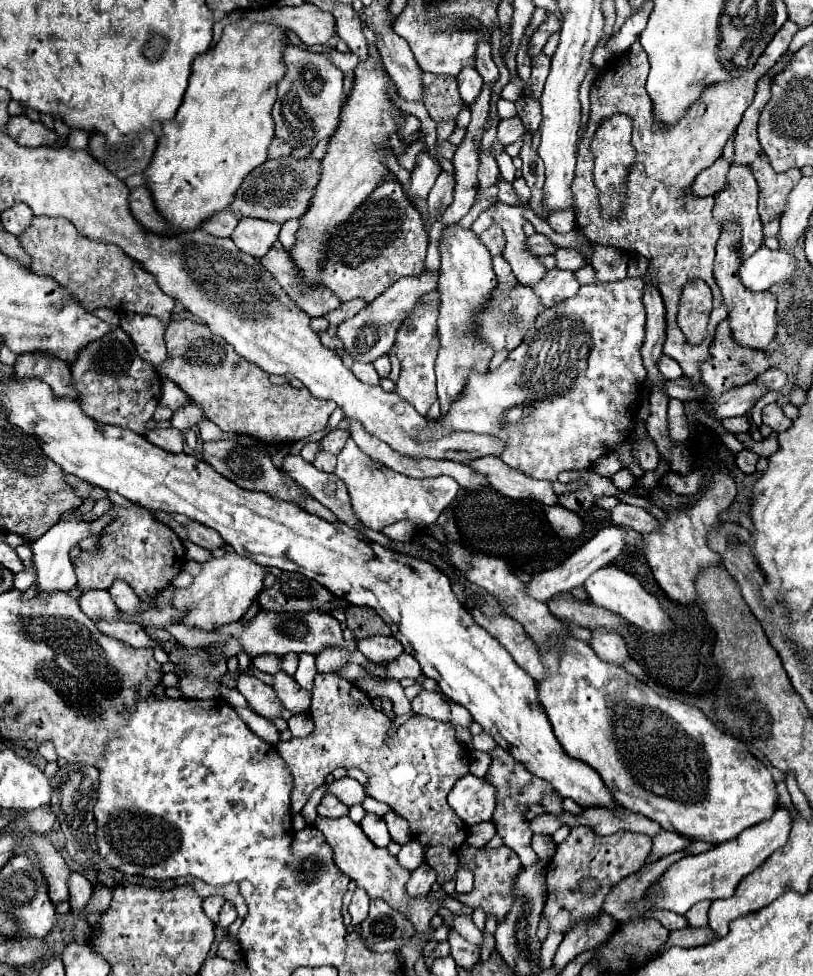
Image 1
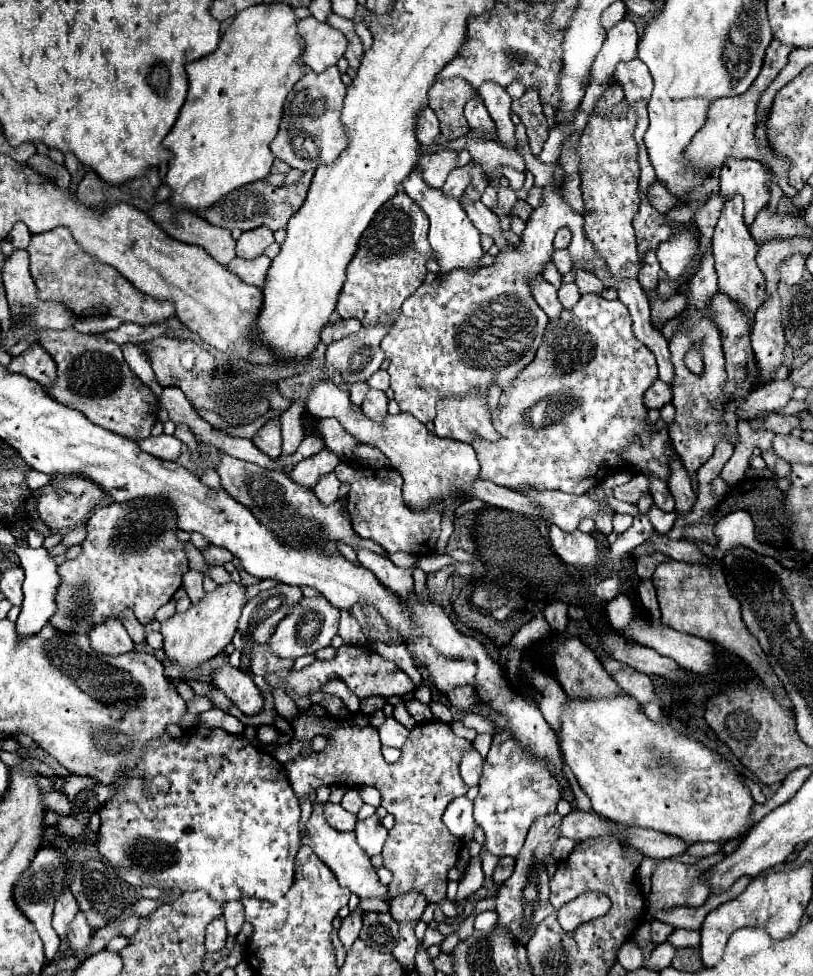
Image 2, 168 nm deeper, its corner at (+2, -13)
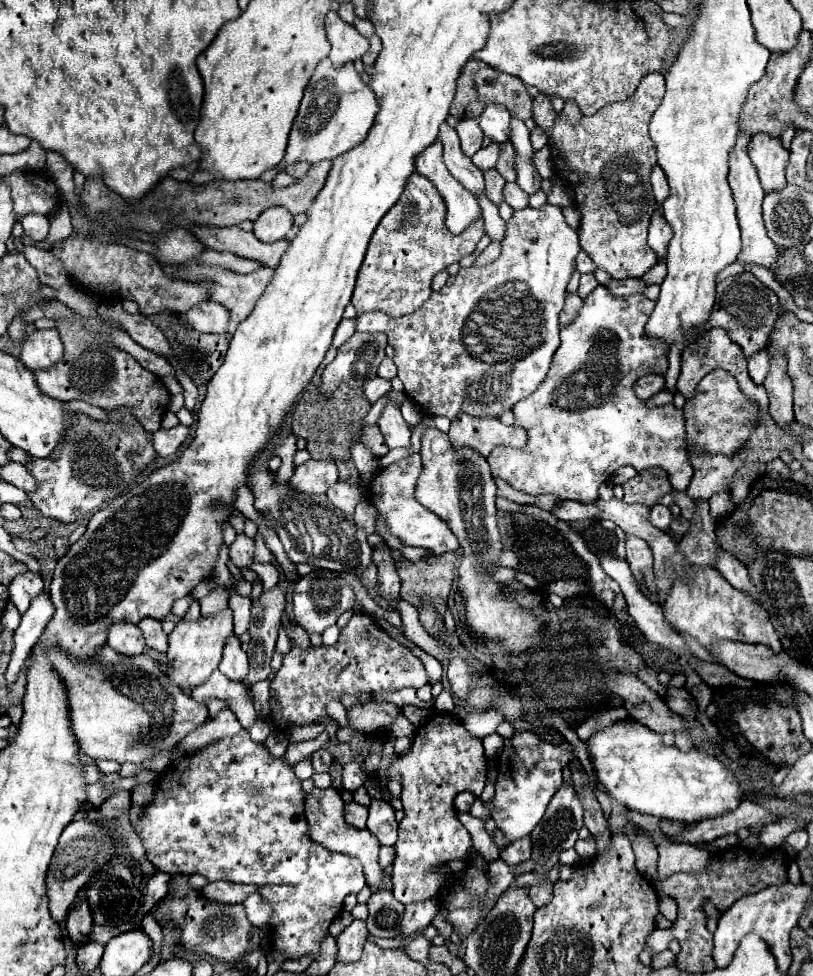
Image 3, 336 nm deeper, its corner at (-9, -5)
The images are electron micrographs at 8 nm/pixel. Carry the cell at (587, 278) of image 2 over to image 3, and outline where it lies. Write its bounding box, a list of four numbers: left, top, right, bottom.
[608,278,646,296]

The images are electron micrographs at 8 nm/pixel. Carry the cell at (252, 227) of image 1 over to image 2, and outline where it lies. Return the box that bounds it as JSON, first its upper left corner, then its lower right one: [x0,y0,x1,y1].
[237,226,273,260]

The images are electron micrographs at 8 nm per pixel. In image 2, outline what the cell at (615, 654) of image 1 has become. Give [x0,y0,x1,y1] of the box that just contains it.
[611,668,661,704]

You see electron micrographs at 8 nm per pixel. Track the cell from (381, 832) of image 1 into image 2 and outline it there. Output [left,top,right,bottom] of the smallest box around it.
[355,814,387,856]

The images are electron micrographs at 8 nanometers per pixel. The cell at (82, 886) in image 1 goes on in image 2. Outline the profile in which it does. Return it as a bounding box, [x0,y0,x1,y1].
[67,910,91,960]

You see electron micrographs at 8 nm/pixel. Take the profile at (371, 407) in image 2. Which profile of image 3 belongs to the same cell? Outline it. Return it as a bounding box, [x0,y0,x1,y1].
[378,404,410,448]

